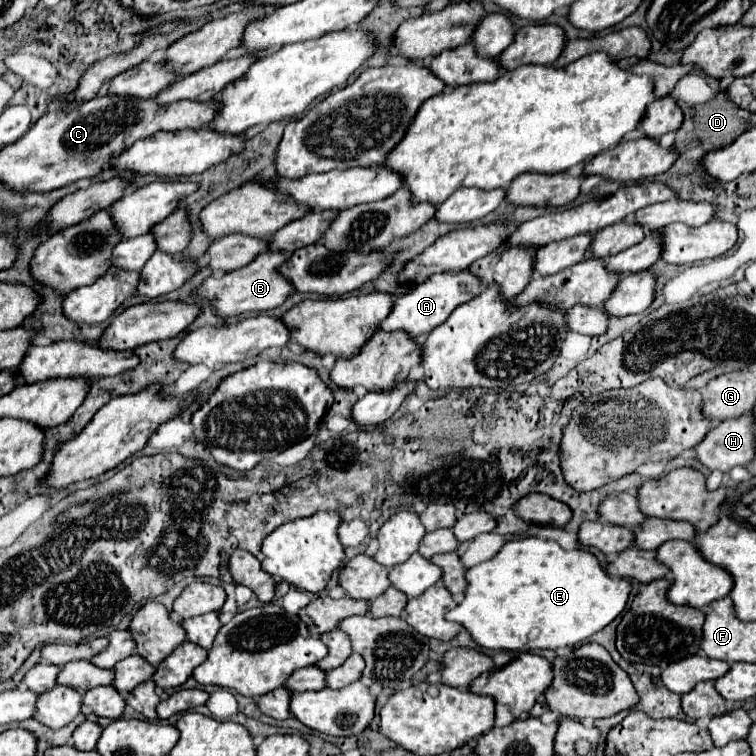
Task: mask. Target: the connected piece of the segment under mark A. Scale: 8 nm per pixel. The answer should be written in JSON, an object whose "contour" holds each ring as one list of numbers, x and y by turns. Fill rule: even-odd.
{"contour":[[470,269,464,271,456,271,456,273,436,273,430,275,426,281,418,283,410,293,396,297,392,313,388,315,386,321,382,321,382,329,384,331,406,331,410,337,420,337,424,333,430,333,434,327,438,327,442,321,446,321,446,317,462,303,478,297,478,293,482,293,484,283,470,273]]}

